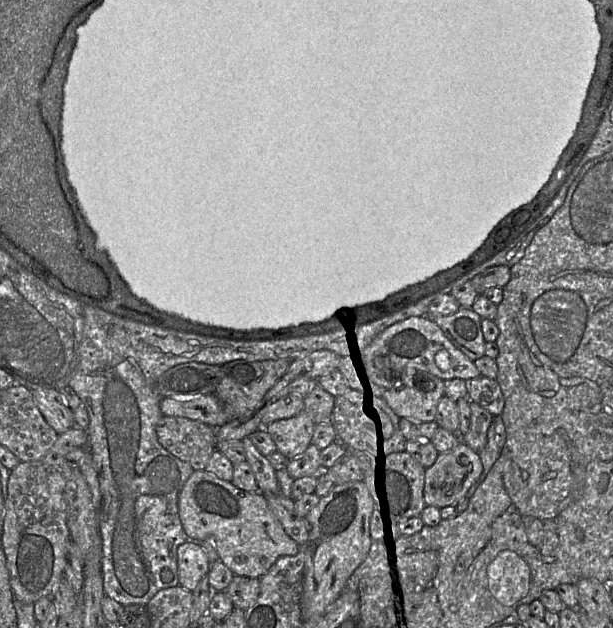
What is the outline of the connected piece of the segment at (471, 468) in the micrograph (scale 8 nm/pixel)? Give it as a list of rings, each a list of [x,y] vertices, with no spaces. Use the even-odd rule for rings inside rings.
[[[464,442],[446,453],[440,453],[435,463],[428,468],[425,481],[425,495],[428,505],[446,507],[454,510],[455,503],[466,496],[469,489],[481,478],[484,471],[482,458],[478,452]]]

